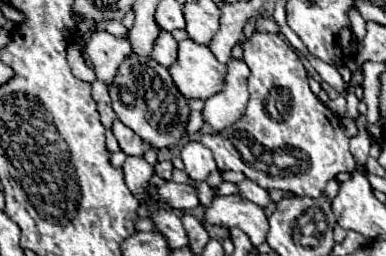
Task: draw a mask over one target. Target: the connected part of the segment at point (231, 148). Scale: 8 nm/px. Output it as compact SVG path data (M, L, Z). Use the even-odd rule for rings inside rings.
M254 30L254 34L248 38L244 46L244 62L252 72L248 82L250 102L246 106L246 112L238 122L234 122L234 126L216 134L202 134L200 142L212 150L218 170L242 172L246 178L250 178L266 190L280 188L294 192L298 196L318 198L328 180L336 178L342 172L352 172L356 168L354 156L348 150L348 136L344 134L340 120L334 118L336 114L312 94L308 86L306 68L300 56L278 34Z

